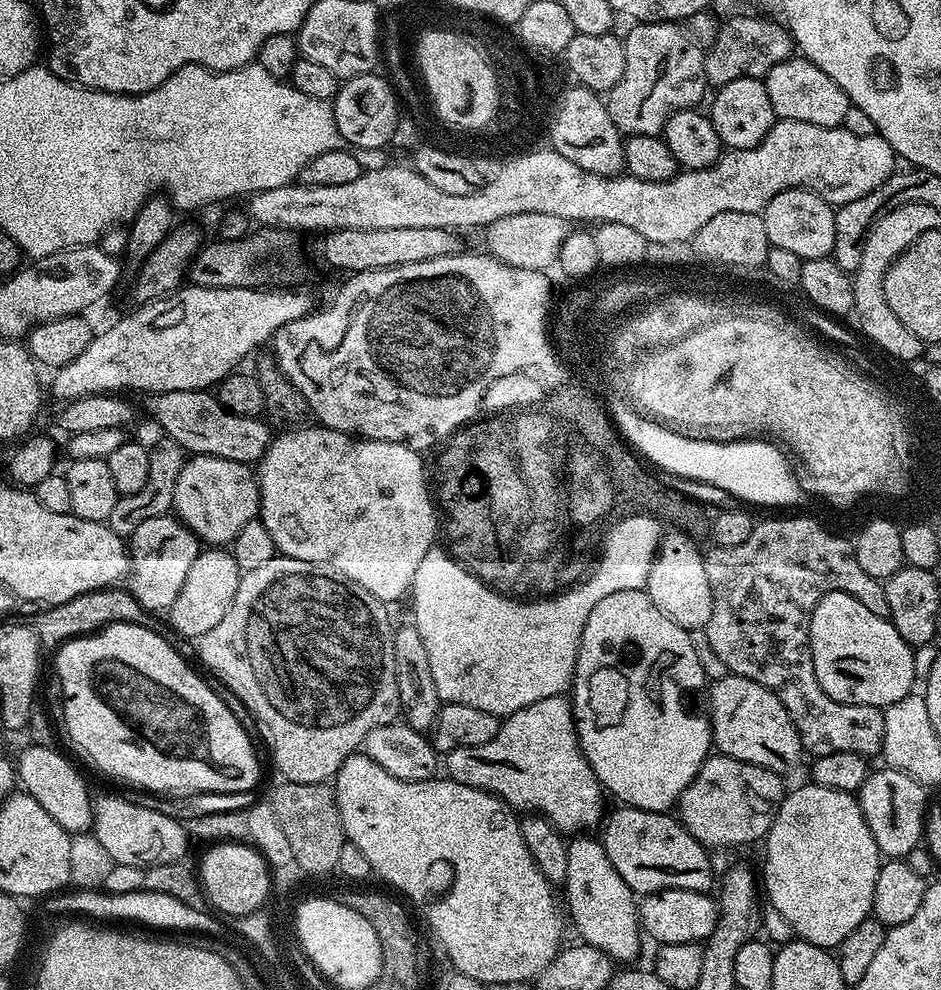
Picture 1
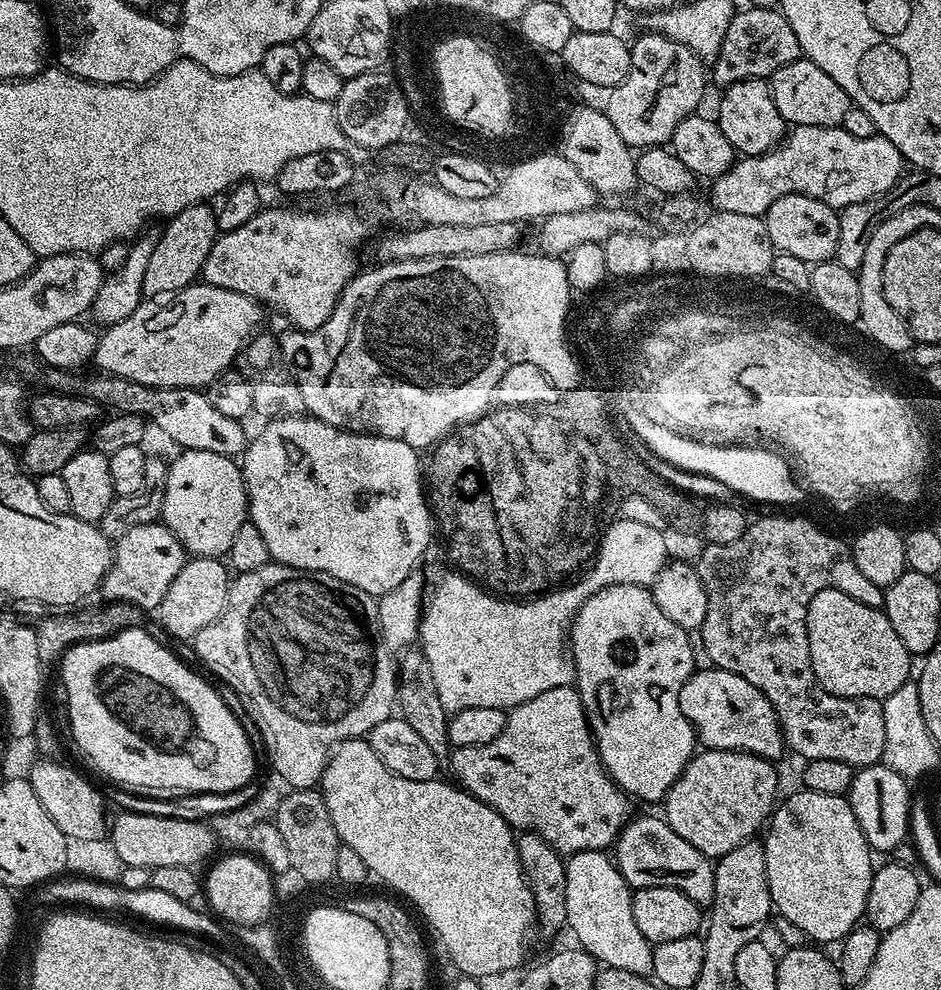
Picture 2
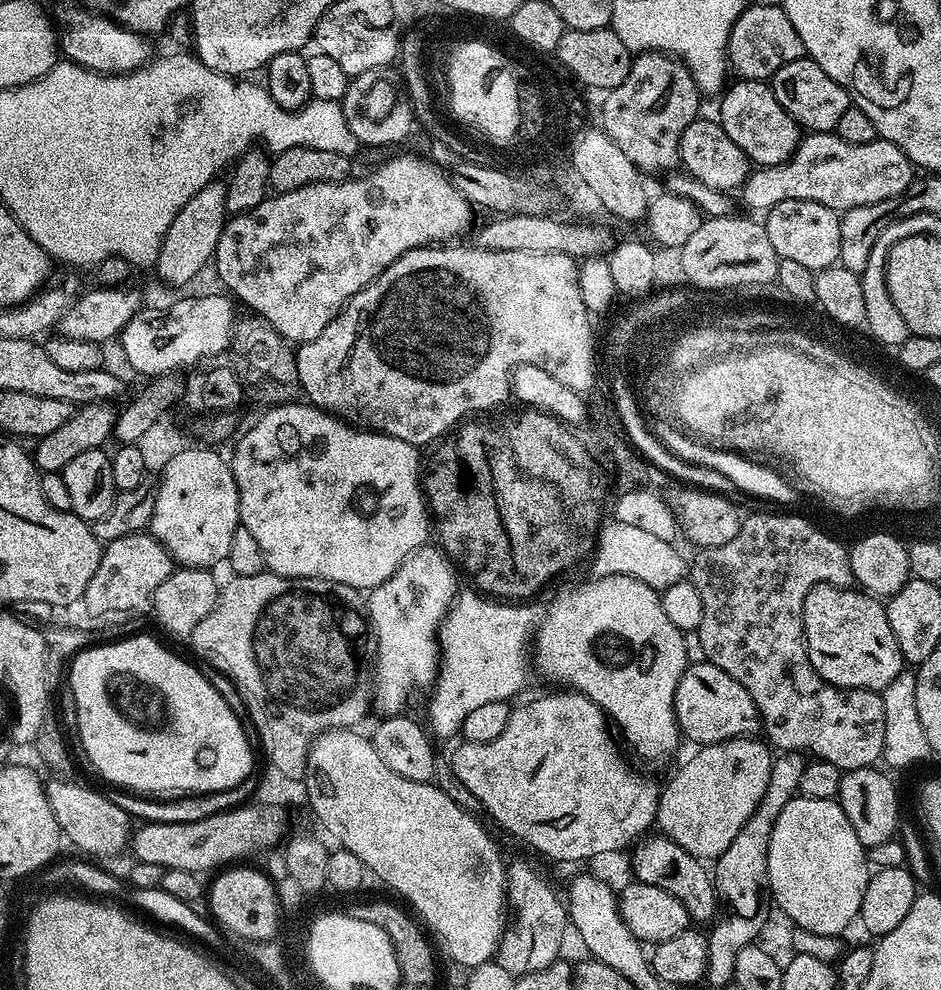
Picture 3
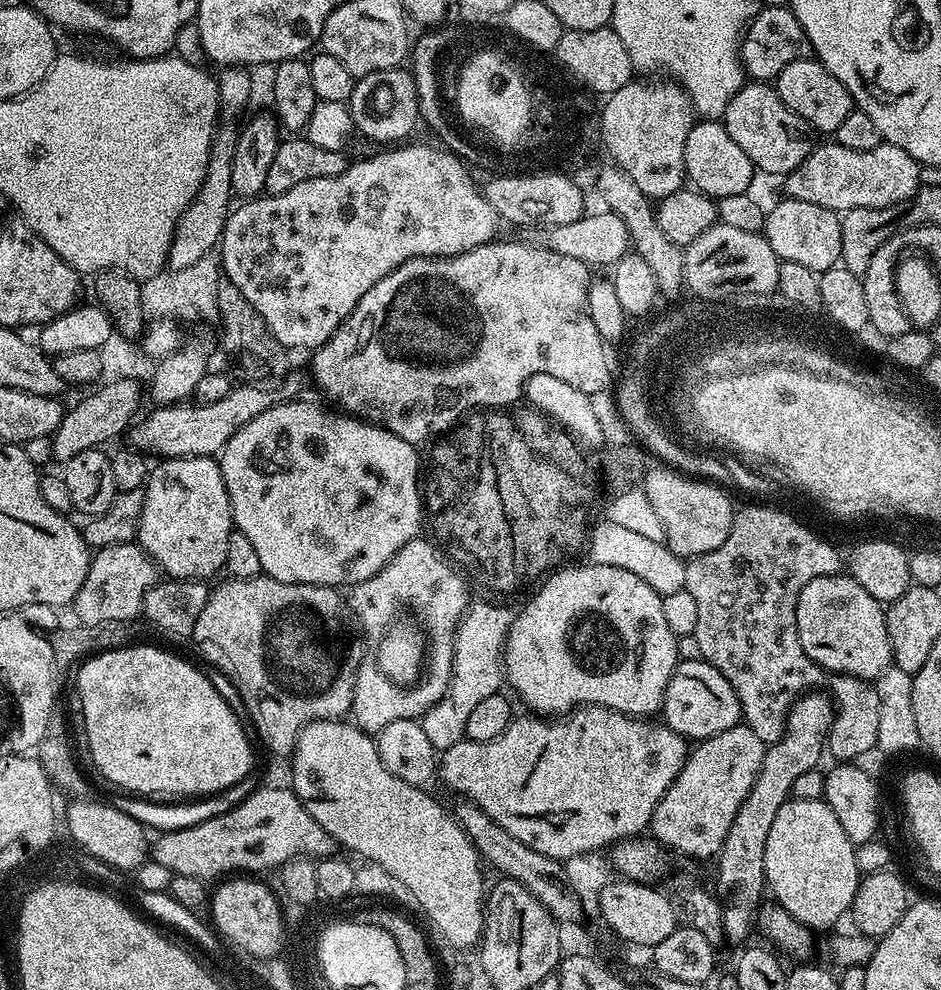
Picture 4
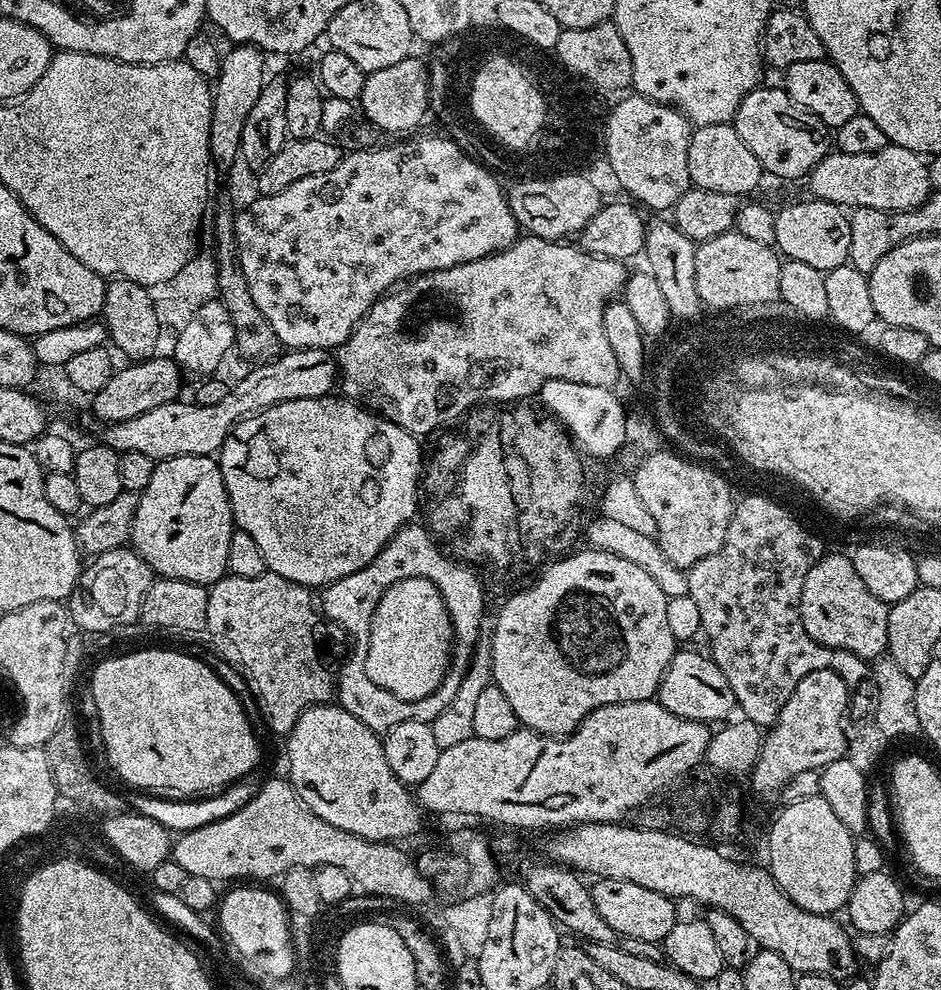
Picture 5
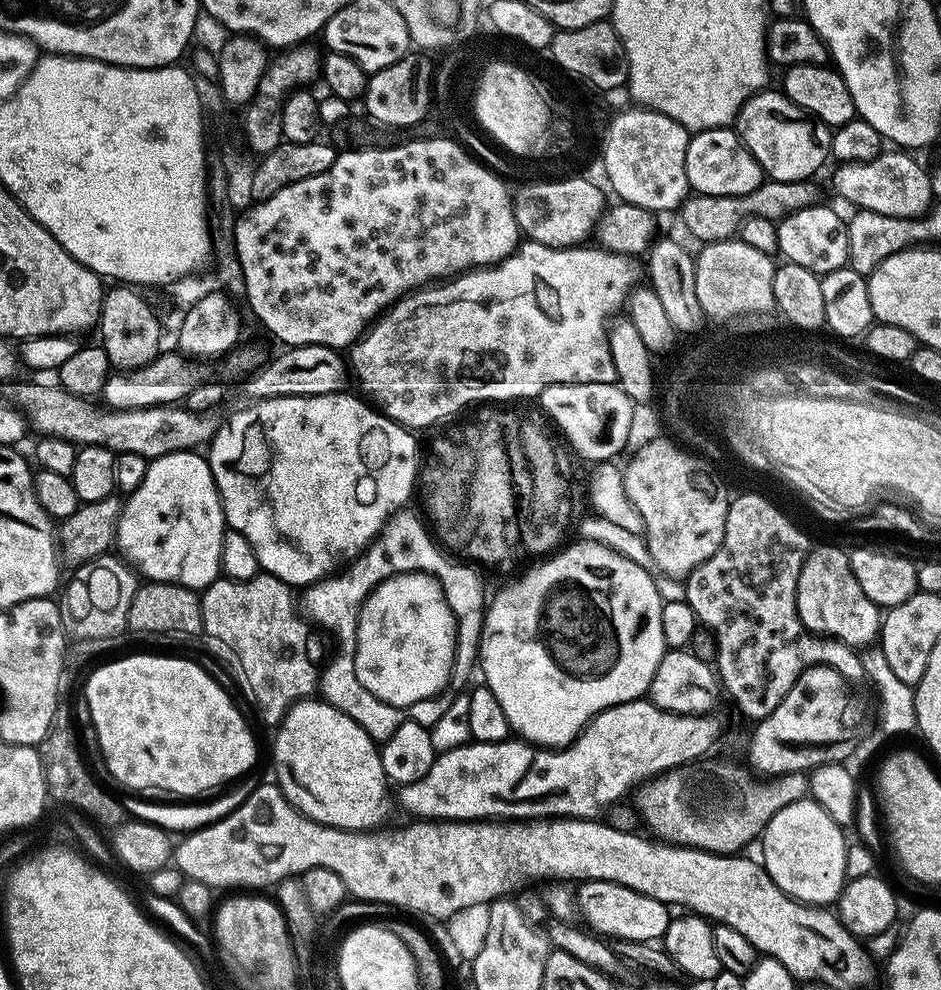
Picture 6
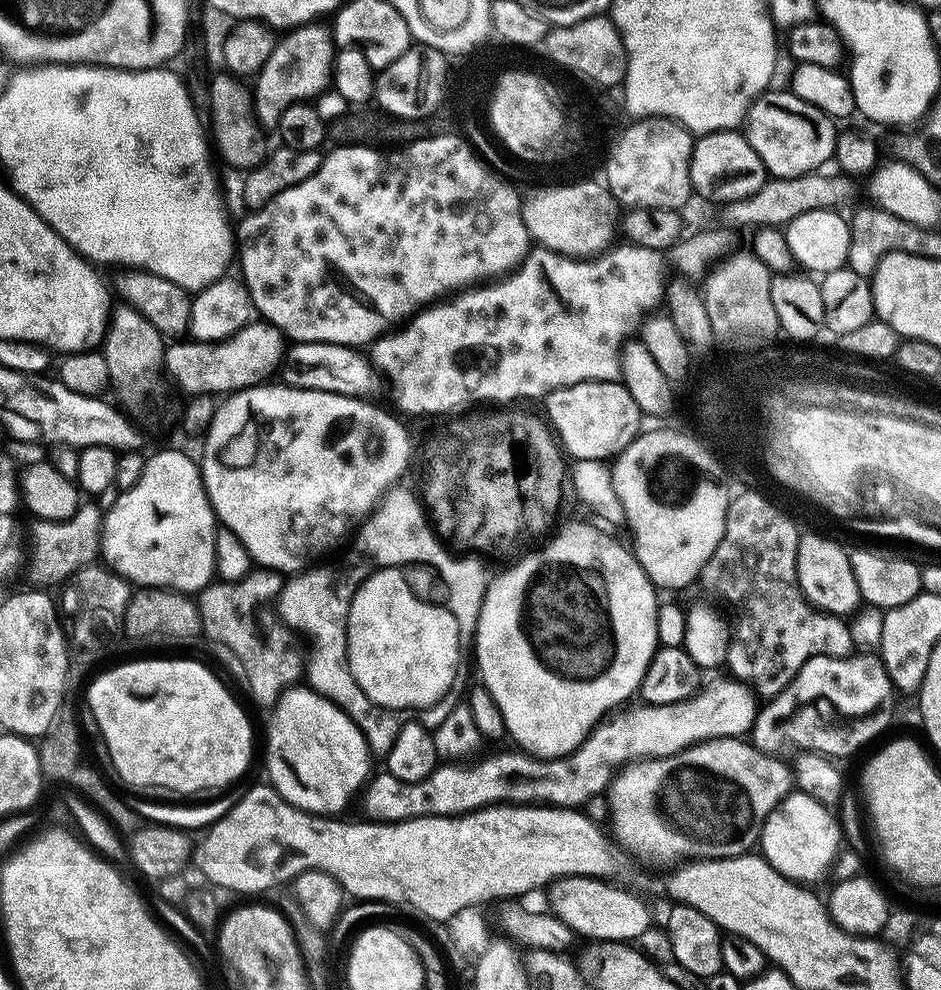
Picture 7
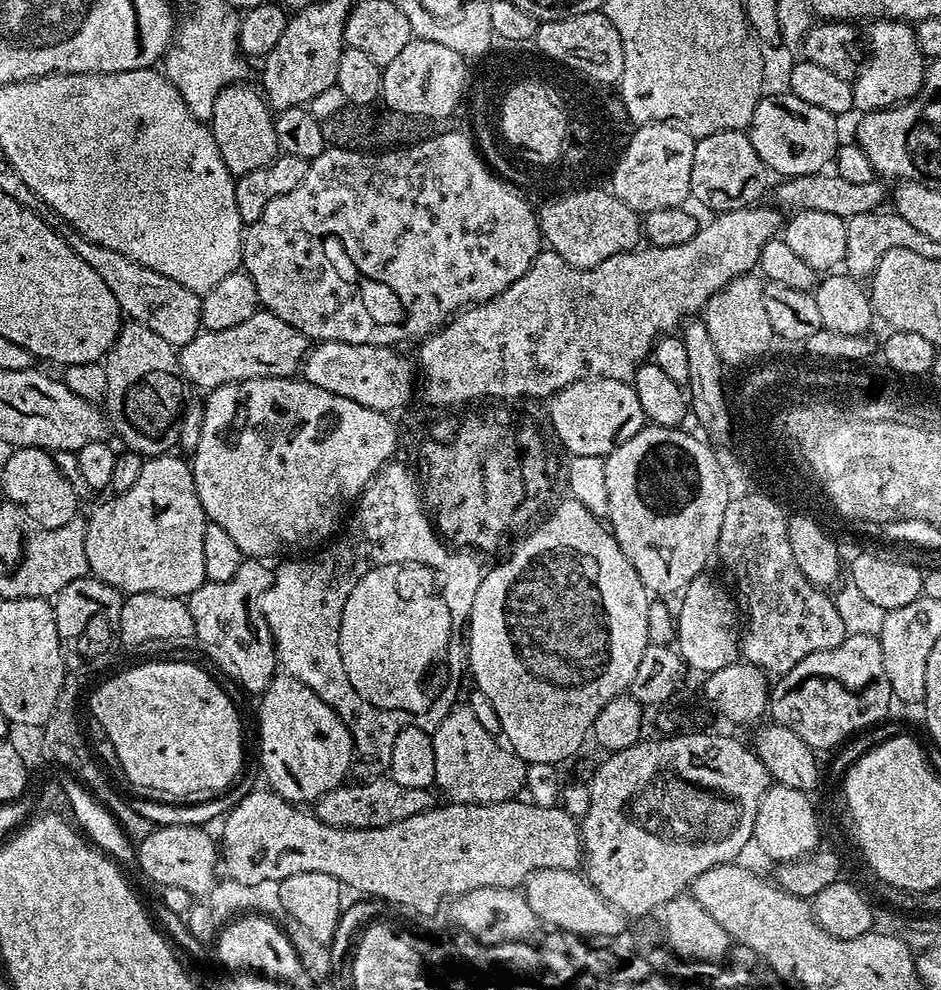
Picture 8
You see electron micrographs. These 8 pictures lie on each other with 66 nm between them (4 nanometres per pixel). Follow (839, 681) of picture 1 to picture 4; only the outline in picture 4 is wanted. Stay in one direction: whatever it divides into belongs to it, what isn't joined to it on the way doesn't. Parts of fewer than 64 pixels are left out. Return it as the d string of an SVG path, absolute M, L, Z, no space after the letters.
M851 574L834 576L819 576L814 582L806 582L802 594L798 598L796 611L798 622L798 638L802 642L802 650L825 673L857 676L859 680L875 681L883 675L892 664L892 647L886 626L886 608L881 601L876 600Z

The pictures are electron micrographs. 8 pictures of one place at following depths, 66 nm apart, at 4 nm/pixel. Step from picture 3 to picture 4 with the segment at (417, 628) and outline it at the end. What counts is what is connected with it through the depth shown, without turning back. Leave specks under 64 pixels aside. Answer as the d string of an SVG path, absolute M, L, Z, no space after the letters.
M417 538L406 542L374 578L351 585L350 612L357 616L372 632L383 633L395 621L403 608L412 607L418 619L424 623L426 655L423 669L411 686L396 684L377 668L375 663L361 663L356 674L356 689L352 699L351 719L357 728L369 734L381 732L390 722L420 720L431 708L438 706L450 686L454 666L454 642L456 627L468 611L464 588L456 579L445 553L431 539Z

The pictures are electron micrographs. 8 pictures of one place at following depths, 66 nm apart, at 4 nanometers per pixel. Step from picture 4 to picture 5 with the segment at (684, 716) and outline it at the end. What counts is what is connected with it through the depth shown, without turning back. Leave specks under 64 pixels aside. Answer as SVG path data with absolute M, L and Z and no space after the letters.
M677 650L672 653L672 660L660 679L658 699L663 708L670 710L670 714L680 716L684 720L698 720L701 722L724 722L737 707L734 694L730 690L730 682L726 682L726 674L718 670L718 666L703 651L683 652Z

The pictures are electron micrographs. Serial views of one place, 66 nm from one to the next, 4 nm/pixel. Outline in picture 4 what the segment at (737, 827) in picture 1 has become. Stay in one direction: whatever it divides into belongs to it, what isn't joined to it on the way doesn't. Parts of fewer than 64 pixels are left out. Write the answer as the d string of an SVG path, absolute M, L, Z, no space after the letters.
M741 722L730 730L722 730L722 734L714 734L699 741L689 751L688 759L684 761L682 770L674 778L674 782L662 794L658 806L652 815L650 832L665 849L673 848L684 856L693 856L696 860L704 860L707 856L715 857L724 844L726 834L742 806L746 802L746 794L754 786L758 774L762 770L762 758L766 745L754 730Z

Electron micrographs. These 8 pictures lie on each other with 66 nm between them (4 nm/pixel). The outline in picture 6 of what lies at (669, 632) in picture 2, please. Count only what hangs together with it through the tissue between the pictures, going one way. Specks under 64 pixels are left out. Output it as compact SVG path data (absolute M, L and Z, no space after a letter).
M580 544L578 548L562 550L561 556L552 559L552 564L539 564L535 571L522 574L522 579L504 591L504 596L496 599L496 604L488 607L484 614L484 633L480 639L479 671L484 671L483 683L498 698L502 710L506 710L508 727L517 737L523 738L533 746L543 746L548 750L559 750L572 743L583 732L586 725L608 708L616 704L625 704L641 699L647 693L654 670L662 660L666 645L662 638L662 606L657 581L652 581L653 573L648 568L630 562L630 558L621 552L615 552L605 544L596 548L596 544Z

